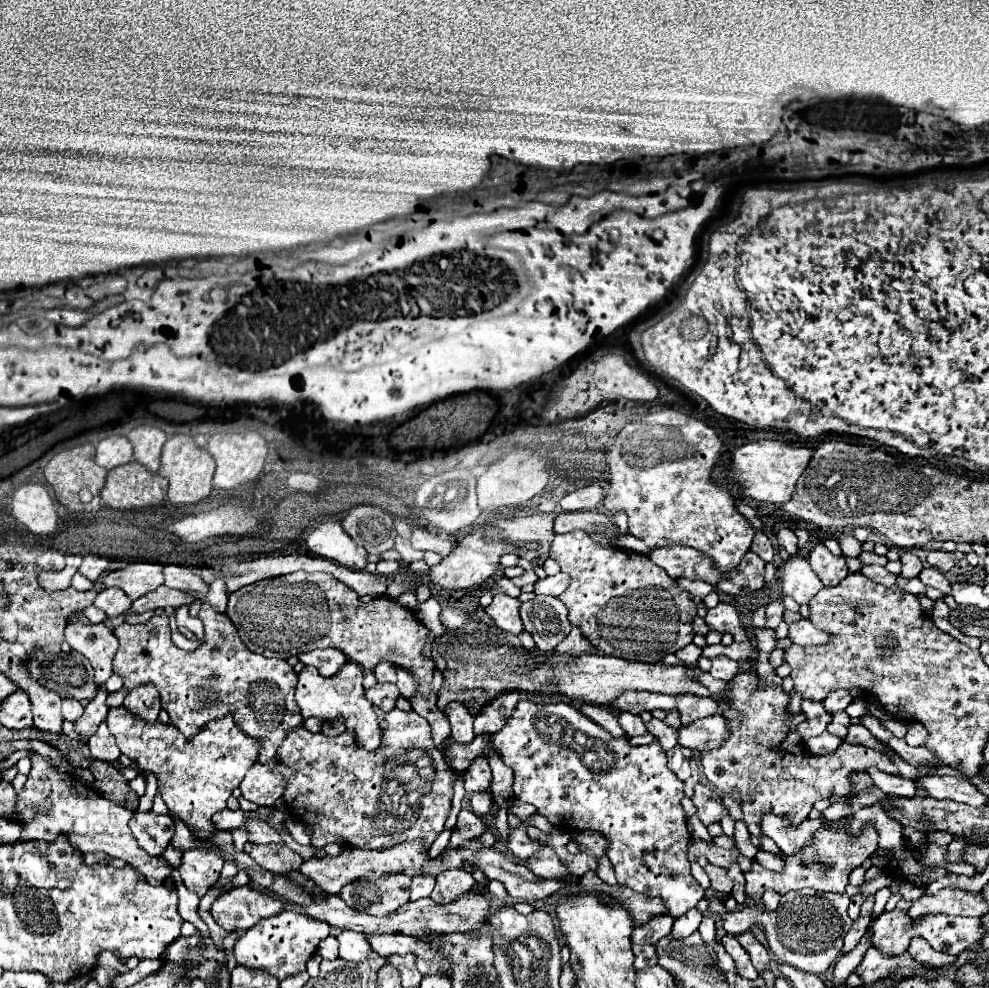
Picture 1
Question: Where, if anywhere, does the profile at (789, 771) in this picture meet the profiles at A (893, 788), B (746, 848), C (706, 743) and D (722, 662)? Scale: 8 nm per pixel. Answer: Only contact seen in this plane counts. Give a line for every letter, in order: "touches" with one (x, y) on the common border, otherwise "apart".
A: touches (881, 770)
B: touches (746, 826)
C: touches (722, 742)
D: touches (723, 679)

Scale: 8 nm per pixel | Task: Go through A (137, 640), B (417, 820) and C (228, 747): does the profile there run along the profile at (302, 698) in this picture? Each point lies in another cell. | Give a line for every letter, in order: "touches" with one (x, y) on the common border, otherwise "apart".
A: touches (296, 701)
B: touches (361, 745)
C: apart

